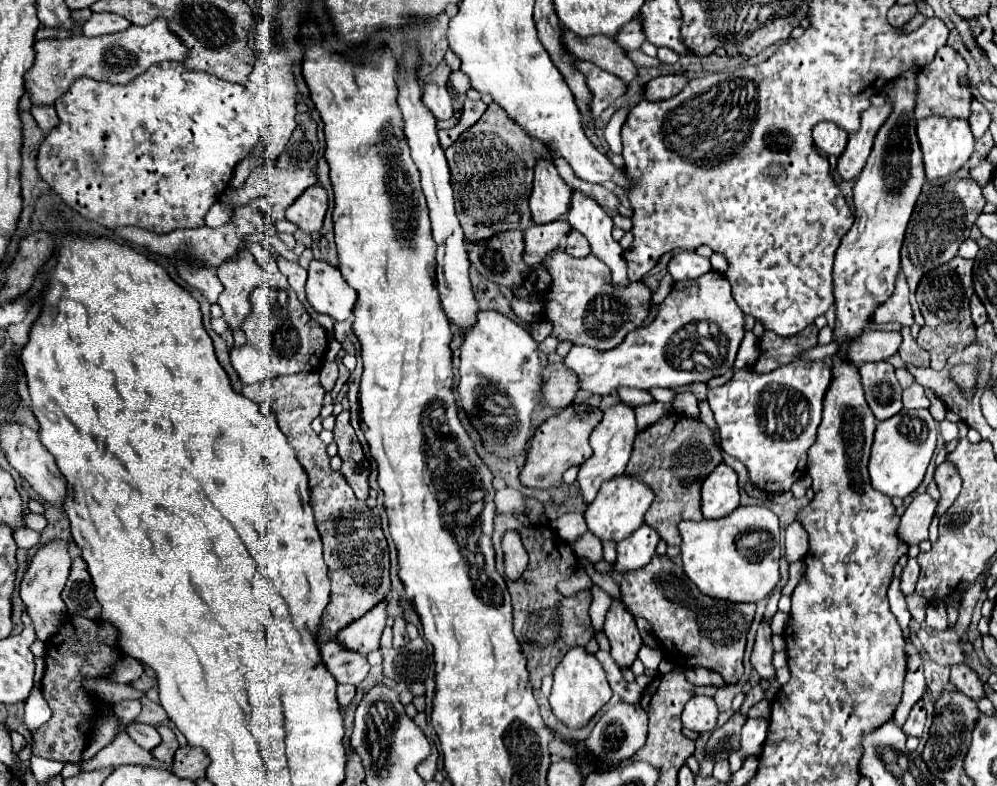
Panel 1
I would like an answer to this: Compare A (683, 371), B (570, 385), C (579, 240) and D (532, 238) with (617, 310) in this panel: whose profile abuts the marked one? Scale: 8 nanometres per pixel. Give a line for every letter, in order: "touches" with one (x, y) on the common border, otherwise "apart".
A: touches (611, 347)
B: apart
C: touches (576, 257)
D: touches (547, 255)

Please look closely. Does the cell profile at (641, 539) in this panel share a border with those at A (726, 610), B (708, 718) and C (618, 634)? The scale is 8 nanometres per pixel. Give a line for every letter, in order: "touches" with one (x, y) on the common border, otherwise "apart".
A: touches (638, 567)
B: apart
C: apart

